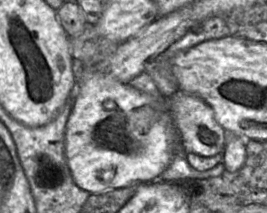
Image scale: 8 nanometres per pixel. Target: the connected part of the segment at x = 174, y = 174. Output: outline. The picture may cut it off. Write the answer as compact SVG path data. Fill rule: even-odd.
M224 150L213 156L213 159L218 160L219 164L211 169L199 171L189 164L185 153L177 151L160 177L165 182L174 182L188 178L210 178L221 176L225 171L225 166L222 162L223 157Z

